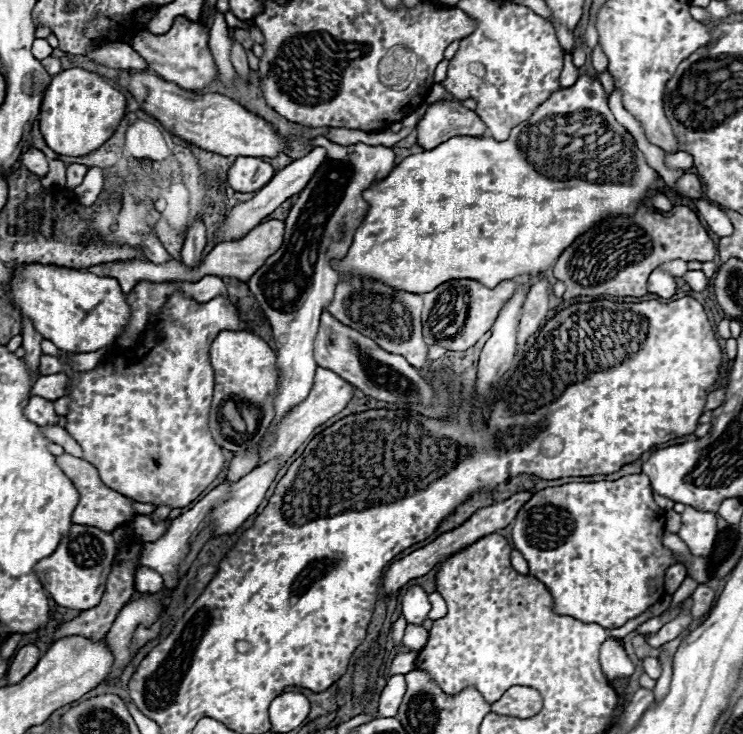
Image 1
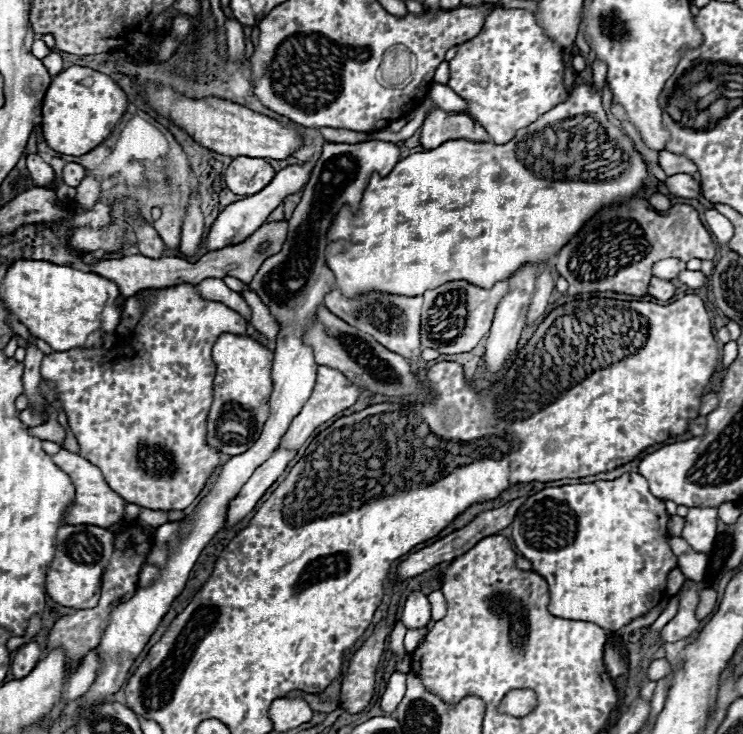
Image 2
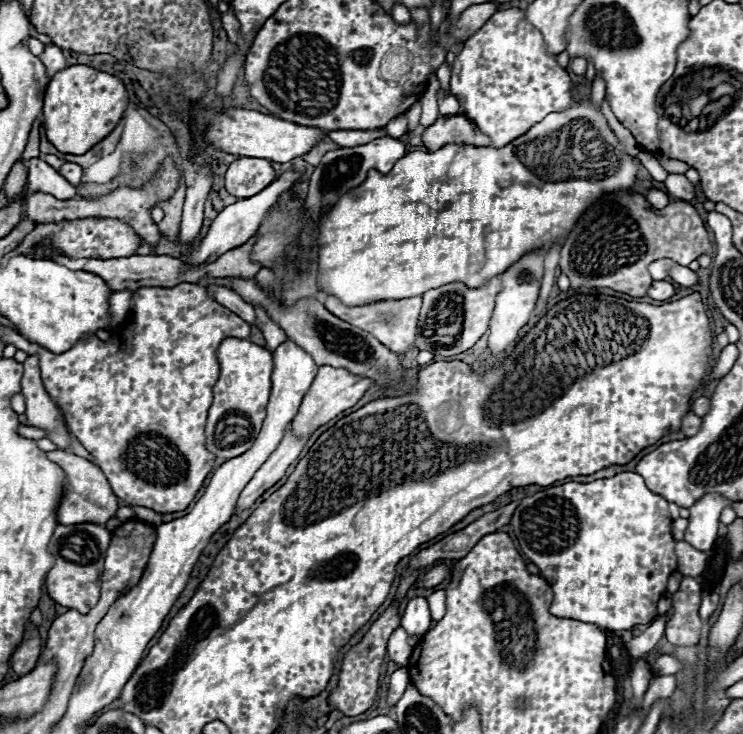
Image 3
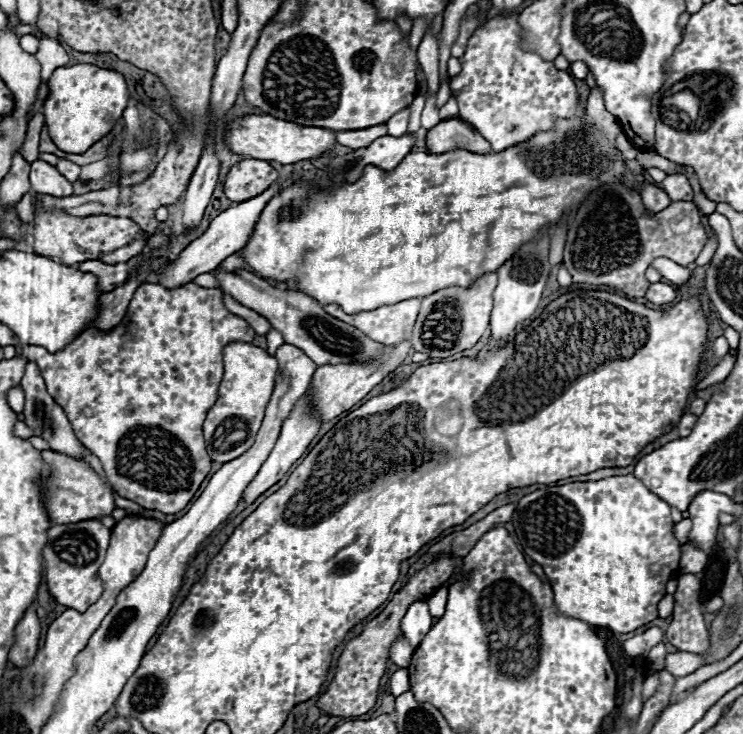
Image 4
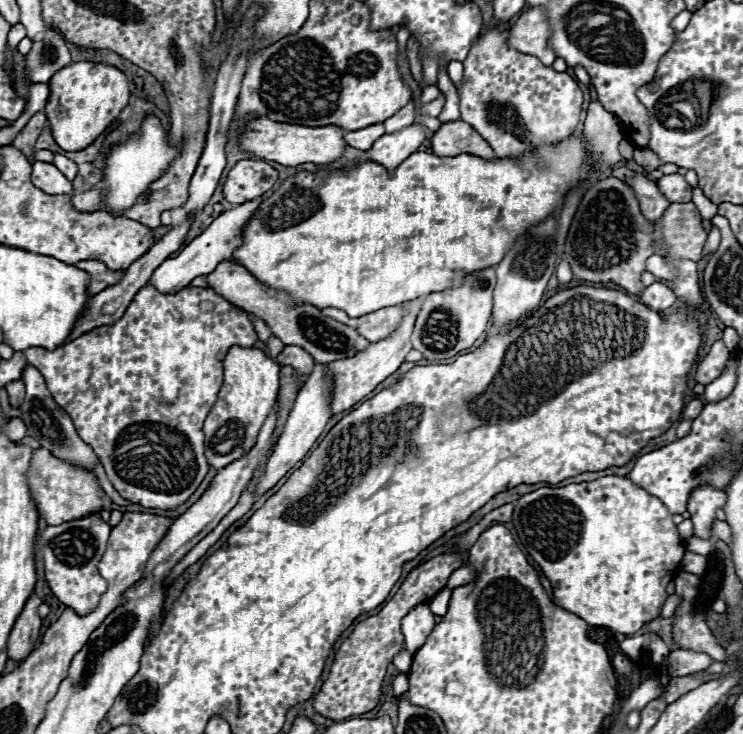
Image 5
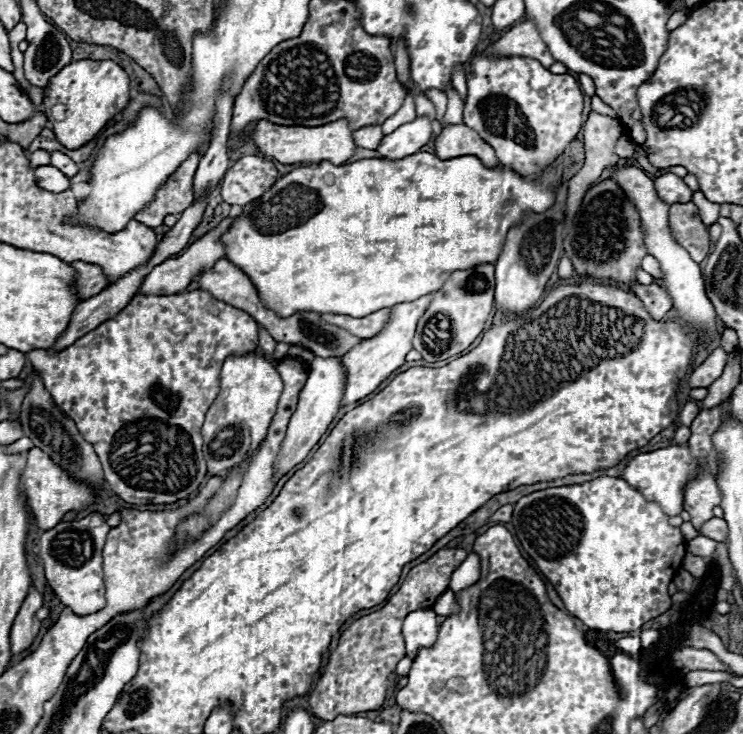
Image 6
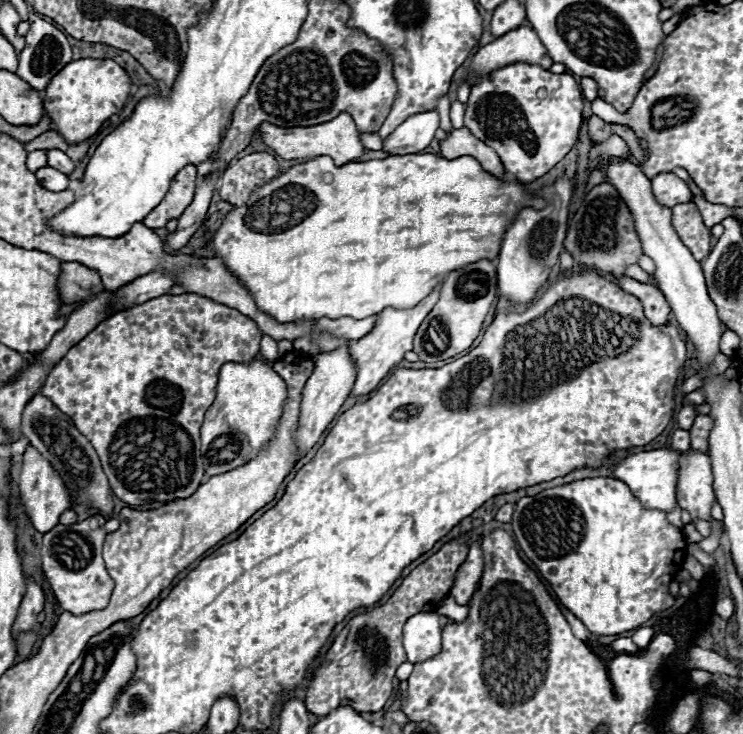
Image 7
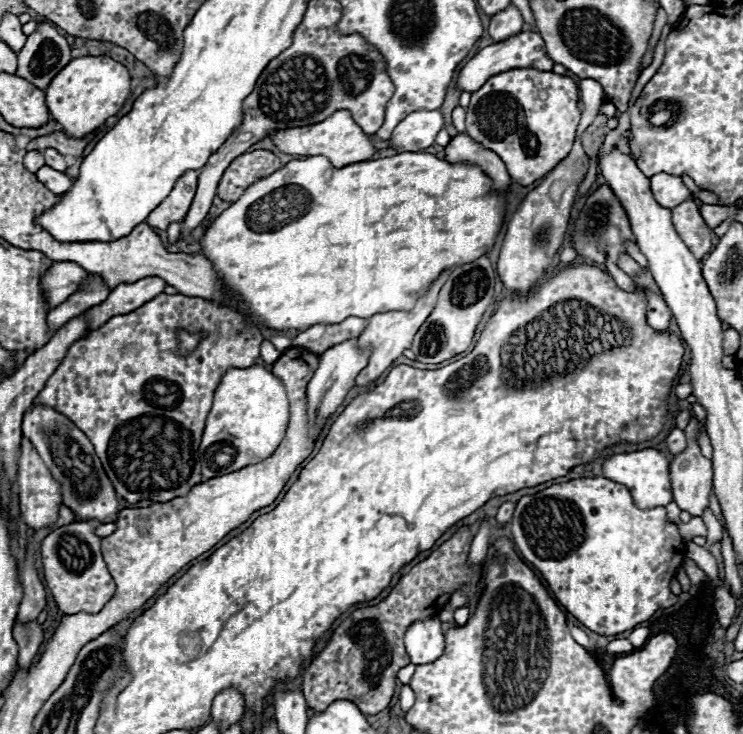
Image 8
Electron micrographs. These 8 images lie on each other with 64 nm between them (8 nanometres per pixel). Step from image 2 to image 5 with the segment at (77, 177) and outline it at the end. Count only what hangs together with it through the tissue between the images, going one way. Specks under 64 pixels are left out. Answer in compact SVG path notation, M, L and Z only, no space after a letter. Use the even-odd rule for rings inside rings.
M54 154L54 166L56 166L68 180L74 180L76 174L78 174L78 166L76 166L72 160L68 160L66 156L62 156L62 154Z

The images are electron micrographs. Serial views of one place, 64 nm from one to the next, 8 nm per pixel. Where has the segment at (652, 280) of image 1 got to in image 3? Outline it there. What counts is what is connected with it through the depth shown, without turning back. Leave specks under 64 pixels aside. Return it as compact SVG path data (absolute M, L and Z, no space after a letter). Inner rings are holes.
M654 280L650 290L648 290L648 296L654 298L654 300L668 300L674 294L676 294L676 288L666 280Z

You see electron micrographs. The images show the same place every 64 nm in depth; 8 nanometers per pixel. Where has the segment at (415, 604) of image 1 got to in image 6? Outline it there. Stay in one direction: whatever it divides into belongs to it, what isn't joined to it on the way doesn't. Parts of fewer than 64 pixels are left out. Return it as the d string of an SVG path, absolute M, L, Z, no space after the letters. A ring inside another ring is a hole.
M420 608L410 612L404 618L402 634L406 640L406 654L414 658L418 654L418 648L428 648L430 644L434 644L438 636L436 614L430 608Z

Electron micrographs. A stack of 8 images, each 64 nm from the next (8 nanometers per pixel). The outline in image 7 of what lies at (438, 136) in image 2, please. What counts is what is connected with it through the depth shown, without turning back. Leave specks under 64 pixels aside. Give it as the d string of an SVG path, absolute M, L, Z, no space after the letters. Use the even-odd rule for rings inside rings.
M468 128L450 130L446 138L440 142L440 156L448 160L458 156L472 156L482 164L482 168L486 168L486 172L504 178L504 166L498 160L498 154L482 140L478 140Z

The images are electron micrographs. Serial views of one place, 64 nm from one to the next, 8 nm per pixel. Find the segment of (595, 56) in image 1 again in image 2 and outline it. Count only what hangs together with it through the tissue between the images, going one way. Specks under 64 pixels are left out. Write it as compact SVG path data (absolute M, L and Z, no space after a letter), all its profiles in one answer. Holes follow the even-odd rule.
M596 58L594 64L592 64L592 70L594 70L594 86L596 88L602 88L604 86L604 80L606 80L606 64Z

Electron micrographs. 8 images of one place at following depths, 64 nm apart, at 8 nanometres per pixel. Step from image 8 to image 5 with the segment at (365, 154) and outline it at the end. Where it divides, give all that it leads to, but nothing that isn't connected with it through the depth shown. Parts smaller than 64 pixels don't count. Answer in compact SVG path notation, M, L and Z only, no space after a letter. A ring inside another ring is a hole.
M254 118L246 122L246 126L240 130L238 140L240 148L262 158L262 160L276 160L282 166L298 166L304 162L314 162L314 164L328 164L334 162L342 156L346 142L342 140L344 130L338 126L298 126L298 124L284 124L284 122L274 122L270 118Z

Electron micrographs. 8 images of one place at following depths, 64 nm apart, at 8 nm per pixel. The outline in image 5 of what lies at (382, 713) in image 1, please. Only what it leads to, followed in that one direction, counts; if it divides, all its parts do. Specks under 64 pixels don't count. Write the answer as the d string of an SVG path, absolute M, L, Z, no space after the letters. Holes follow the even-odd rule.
M399 673L392 681L393 692L395 696L399 696L406 692L409 687L409 679L407 673Z

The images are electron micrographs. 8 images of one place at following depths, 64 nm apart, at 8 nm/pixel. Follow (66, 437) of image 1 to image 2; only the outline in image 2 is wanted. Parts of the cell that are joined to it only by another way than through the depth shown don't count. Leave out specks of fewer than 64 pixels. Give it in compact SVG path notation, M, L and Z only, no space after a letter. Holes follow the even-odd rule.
M52 416L48 422L40 424L40 426L34 426L30 428L30 434L32 436L38 436L42 440L50 440L50 442L56 442L56 444L64 444L66 440L66 430L56 422L56 416Z

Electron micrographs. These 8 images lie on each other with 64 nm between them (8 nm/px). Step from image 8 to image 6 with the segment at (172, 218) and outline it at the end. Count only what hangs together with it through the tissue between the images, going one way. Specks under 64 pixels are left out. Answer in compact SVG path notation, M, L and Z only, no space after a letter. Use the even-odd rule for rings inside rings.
M194 152L190 154L178 168L174 174L170 174L166 178L166 182L158 188L156 198L144 208L140 210L134 220L156 228L164 222L166 214L176 214L182 212L184 208L188 208L194 202L192 196L192 180L194 180L194 172L198 166L200 154Z

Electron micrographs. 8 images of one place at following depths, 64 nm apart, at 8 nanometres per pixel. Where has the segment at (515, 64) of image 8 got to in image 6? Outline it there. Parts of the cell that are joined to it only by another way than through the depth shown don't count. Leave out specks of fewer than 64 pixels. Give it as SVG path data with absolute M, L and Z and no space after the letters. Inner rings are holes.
M528 16L522 22L514 24L502 38L498 38L490 48L486 48L486 52L488 54L498 54L498 56L526 56L526 58L534 58L534 60L540 60L540 64L544 68L550 68L552 62L556 62L556 60L552 60L552 54L550 54L548 46L542 42L542 36L540 36L540 30L538 30L536 22L532 18L528 18Z

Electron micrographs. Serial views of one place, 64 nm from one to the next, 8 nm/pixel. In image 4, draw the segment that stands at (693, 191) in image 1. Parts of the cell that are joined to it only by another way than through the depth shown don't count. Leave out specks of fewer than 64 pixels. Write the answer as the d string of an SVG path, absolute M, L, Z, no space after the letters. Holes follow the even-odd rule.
M684 174L666 176L666 180L662 182L662 188L670 196L670 200L686 200L686 202L690 202L692 196L694 196L692 186L690 186L690 182L688 182L688 178Z

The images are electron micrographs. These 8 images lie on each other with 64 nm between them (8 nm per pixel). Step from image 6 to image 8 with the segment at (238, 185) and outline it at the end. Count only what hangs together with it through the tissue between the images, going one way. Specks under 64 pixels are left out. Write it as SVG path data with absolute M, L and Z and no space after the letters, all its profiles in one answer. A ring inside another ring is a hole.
M268 150L246 152L226 168L218 184L218 196L226 202L236 202L248 186L260 178L274 174L278 168L282 168L278 156Z

